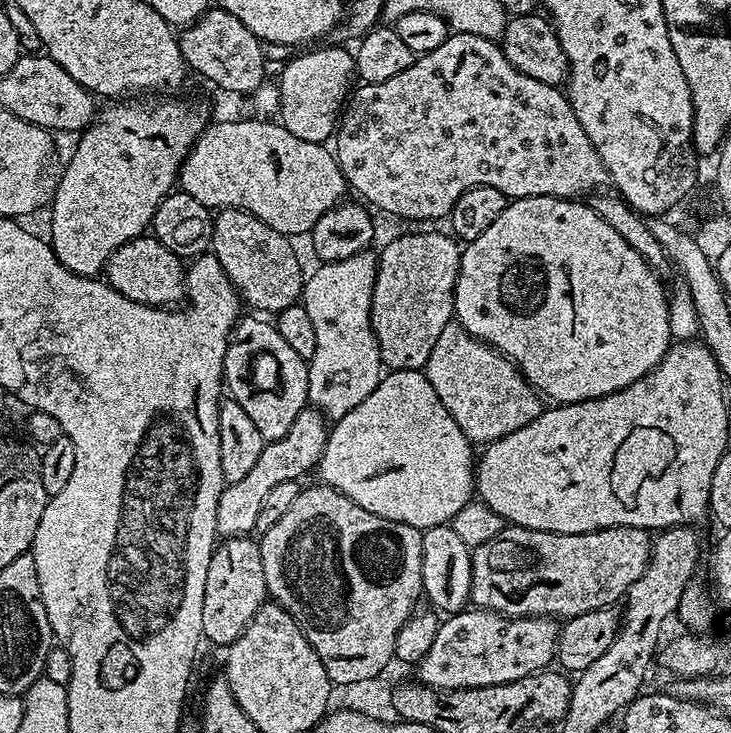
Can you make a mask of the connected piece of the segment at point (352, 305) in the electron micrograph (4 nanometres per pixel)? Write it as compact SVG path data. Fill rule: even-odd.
M375 251L359 252L354 258L346 258L329 264L321 263L320 268L307 273L302 293L302 303L306 314L310 314L310 322L314 322L314 354L308 365L308 404L323 412L329 421L340 420L358 402L374 394L382 375L378 338L372 329L372 295L374 294L374 278L376 277Z

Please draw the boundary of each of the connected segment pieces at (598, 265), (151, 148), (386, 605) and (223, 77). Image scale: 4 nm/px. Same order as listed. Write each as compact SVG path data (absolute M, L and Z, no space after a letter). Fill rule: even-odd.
M522 196L513 199L498 214L498 218L478 238L467 241L460 253L460 277L456 283L455 323L461 324L474 338L478 338L489 348L496 349L508 357L528 379L529 384L540 393L548 396L553 405L586 402L590 398L602 398L630 386L652 370L668 353L673 337L670 332L670 314L668 313L668 295L661 277L657 276L647 262L619 236L601 216L588 207L587 203L576 198L563 196Z
M128 98L123 102L112 102L109 108L101 107L98 115L93 119L92 123L79 133L76 149L72 152L72 157L68 160L68 165L64 168L64 173L60 176L60 181L55 181L54 191L50 196L50 209L52 208L52 236L50 235L50 243L54 254L58 258L58 262L62 262L62 266L69 268L74 274L79 276L99 277L103 273L104 267L108 265L108 259L120 246L126 242L130 242L134 238L145 235L149 231L154 214L158 210L158 206L166 199L169 192L177 187L180 167L184 165L184 160L188 156L188 149L195 144L196 139L204 133L206 127L206 119L204 120L204 112L200 108L195 108L192 104L187 104L184 100L168 100L172 98L164 98L161 104L143 104L143 99Z
M316 482L313 488L301 487L298 498L294 498L290 510L282 514L282 519L270 530L262 533L258 540L260 553L262 554L262 574L266 574L266 586L268 596L275 603L282 605L298 622L302 634L314 646L318 658L322 658L322 666L326 666L326 674L332 679L333 684L359 682L364 678L374 678L381 675L384 667L394 660L394 638L398 636L398 630L407 622L413 612L417 611L419 600L424 596L422 586L422 532L414 526L406 526L402 522L390 522L390 518L378 518L378 514L370 514L370 510L362 510L358 502L354 502L346 494L328 487L323 482Z
M212 6L179 33L184 63L224 92L256 92L264 80L265 45L234 14Z

